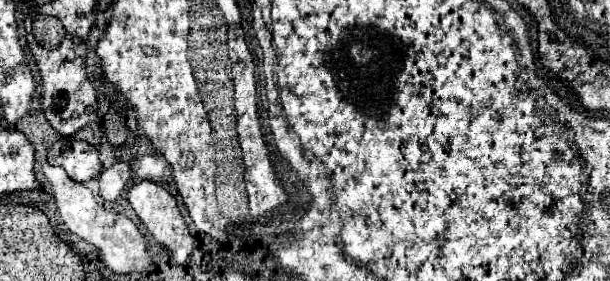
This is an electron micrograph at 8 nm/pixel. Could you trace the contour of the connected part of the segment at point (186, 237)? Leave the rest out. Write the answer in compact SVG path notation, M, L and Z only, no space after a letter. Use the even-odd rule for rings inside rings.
M140 181L140 183L132 185L132 187L128 189L126 199L128 199L130 207L136 211L138 219L140 219L140 221L144 223L144 227L148 229L148 233L154 237L154 241L156 241L158 245L162 245L162 247L170 253L170 257L172 257L174 261L184 263L184 261L190 257L190 253L194 251L196 239L190 235L186 223L184 223L184 219L182 219L182 215L180 215L180 209L178 209L178 205L176 205L176 199L174 199L164 187L152 183L152 181Z

